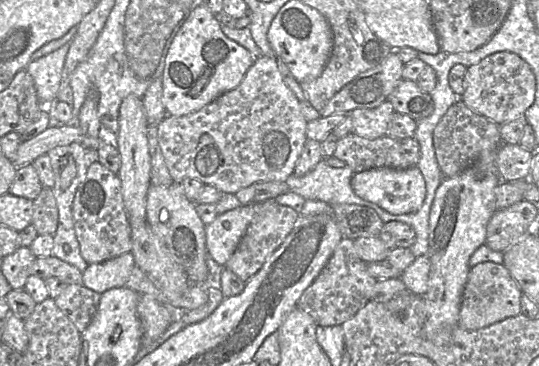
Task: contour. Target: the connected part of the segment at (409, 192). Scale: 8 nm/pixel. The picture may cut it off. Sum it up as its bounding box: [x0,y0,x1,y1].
[351,166,426,215]

